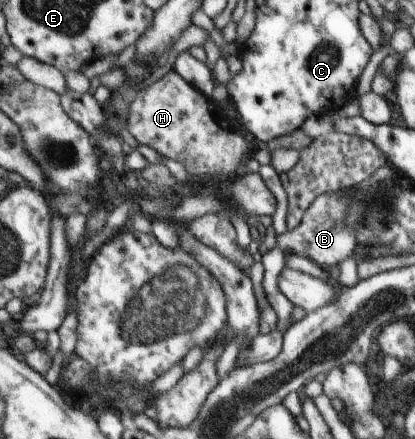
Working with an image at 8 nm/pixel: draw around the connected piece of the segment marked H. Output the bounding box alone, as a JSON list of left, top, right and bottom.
[129,70,252,177]

